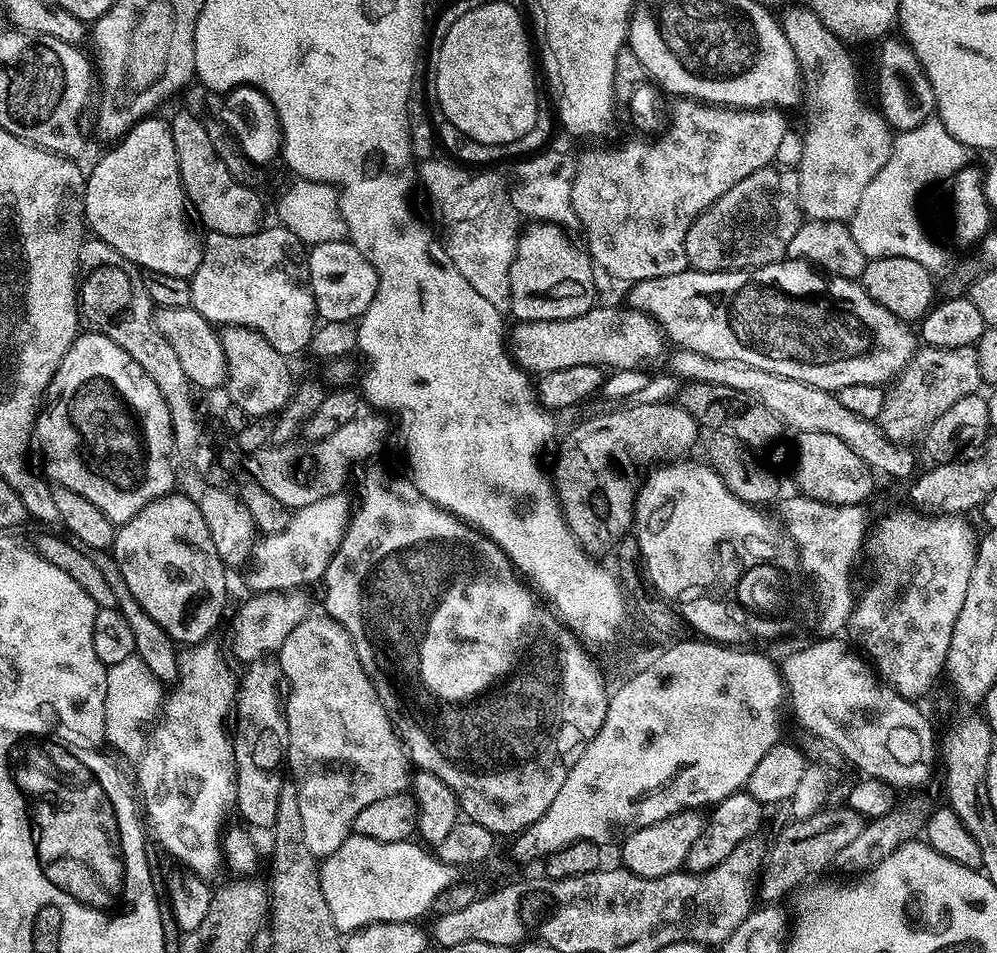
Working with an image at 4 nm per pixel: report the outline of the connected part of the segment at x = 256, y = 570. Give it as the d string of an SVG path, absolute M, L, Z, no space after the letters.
M343 493L331 495L295 509L286 529L261 537L253 545L250 563L245 567L248 590L254 594L297 591L308 584L319 583L341 544L351 517L352 508L346 497Z

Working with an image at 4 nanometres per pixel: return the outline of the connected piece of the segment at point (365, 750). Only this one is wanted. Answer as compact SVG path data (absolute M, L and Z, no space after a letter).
M309 614L294 630L290 630L290 638L280 648L278 653L278 663L283 679L286 681L286 699L282 707L284 716L288 719L288 750L286 753L287 767L292 767L291 779L298 790L298 810L302 814L302 827L306 838L306 846L310 849L310 854L318 858L332 856L346 838L353 835L352 823L354 818L358 818L358 813L366 810L366 806L378 802L378 798L390 798L390 794L398 794L405 791L410 784L410 761L406 755L406 749L398 735L397 729L392 728L392 720L388 717L386 709L380 705L380 696L376 693L376 688L372 685L372 680L368 677L369 669L358 658L358 654L352 645L352 639L338 621L332 620L326 614Z

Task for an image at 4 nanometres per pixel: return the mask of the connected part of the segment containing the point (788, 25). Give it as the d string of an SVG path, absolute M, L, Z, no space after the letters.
M796 2L793 8L779 13L778 19L800 64L807 99L812 99L813 116L808 120L808 133L802 136L802 162L796 172L800 211L809 220L851 221L862 190L870 186L870 178L890 158L893 129L879 111L871 112L860 101L856 70L844 50L845 43L822 23L814 10Z

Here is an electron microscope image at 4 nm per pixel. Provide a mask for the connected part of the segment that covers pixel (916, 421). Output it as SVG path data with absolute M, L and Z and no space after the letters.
M921 347L903 375L887 389L878 421L880 428L897 444L911 445L912 440L919 441L923 437L924 431L930 426L930 422L934 422L934 418L938 418L938 414L950 410L950 406L958 402L958 398L973 395L979 389L976 387L981 387L981 384L975 347Z

